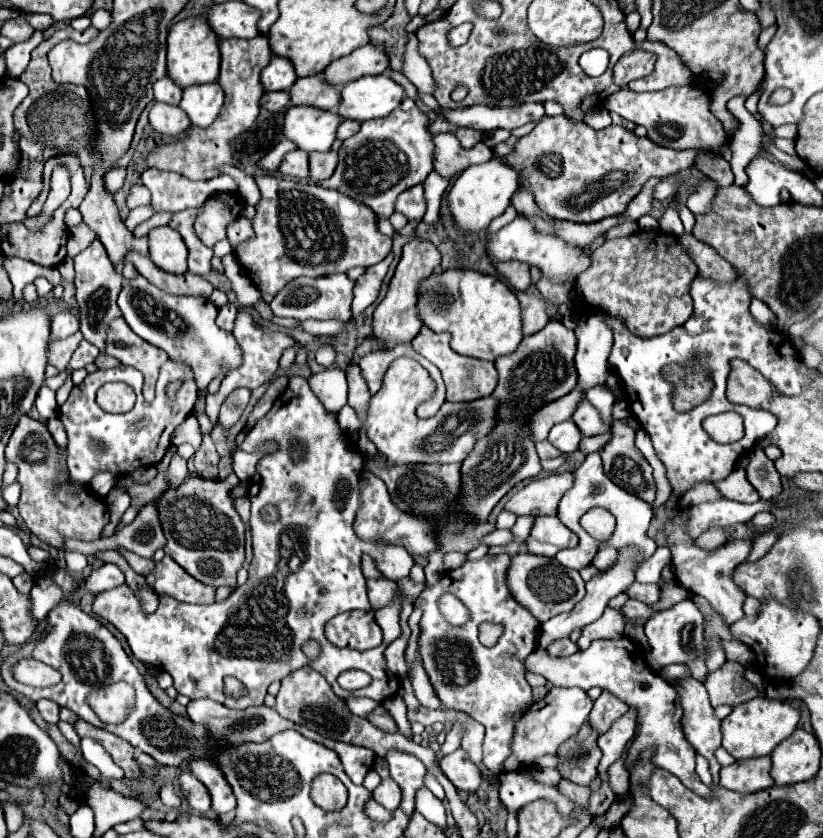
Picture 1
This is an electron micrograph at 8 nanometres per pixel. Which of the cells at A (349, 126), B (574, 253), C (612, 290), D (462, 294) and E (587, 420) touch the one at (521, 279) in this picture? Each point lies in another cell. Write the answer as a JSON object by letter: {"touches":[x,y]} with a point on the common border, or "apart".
{"A":"apart","B":{"touches":[511,258]},"C":"apart","D":{"touches":[507,284]},"E":"apart"}

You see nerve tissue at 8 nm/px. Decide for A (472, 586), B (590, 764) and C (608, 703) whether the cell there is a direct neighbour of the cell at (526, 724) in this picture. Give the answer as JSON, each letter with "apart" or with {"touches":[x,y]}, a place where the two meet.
{"A":{"touches":[509,746]},"B":{"touches":[570,737]},"C":{"touches":[590,710]}}

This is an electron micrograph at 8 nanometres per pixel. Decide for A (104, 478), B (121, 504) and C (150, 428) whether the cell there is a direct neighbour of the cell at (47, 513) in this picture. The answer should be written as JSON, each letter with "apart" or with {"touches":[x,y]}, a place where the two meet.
{"A":{"touches":[96,494]},"B":{"touches":[109,517]},"C":{"touches":[72,484]}}

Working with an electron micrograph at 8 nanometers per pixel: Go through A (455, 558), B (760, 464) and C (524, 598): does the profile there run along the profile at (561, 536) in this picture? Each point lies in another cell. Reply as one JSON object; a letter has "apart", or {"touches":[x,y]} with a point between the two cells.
{"A":"apart","B":"apart","C":{"touches":[539,555]}}

